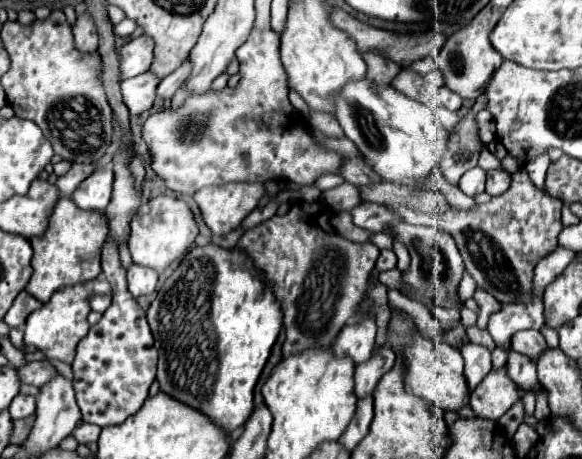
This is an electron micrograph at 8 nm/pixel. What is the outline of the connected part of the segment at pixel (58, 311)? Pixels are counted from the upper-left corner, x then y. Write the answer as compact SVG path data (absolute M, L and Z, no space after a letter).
M86 281L78 285L64 287L60 293L54 293L48 303L42 305L42 309L30 313L24 327L24 343L36 347L46 357L62 357L64 351L76 351L78 341L88 333L90 325L86 321L90 307L88 297L94 293L110 293L110 285L106 281Z

